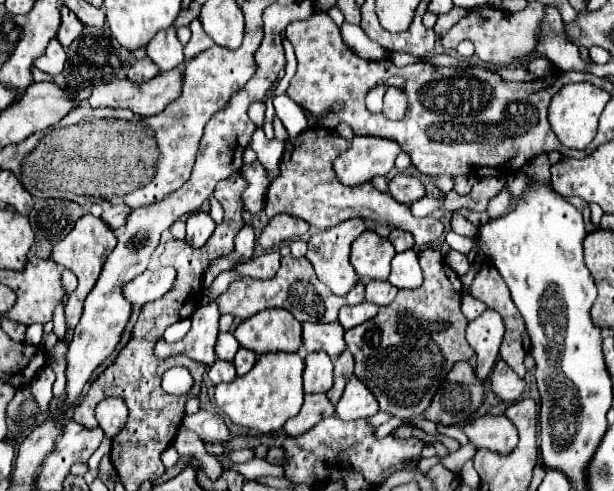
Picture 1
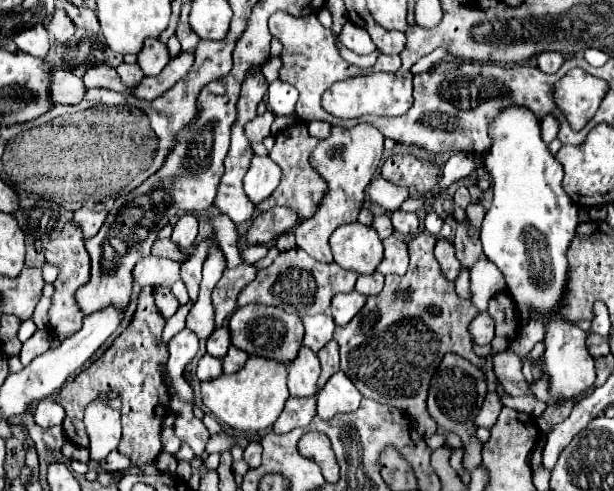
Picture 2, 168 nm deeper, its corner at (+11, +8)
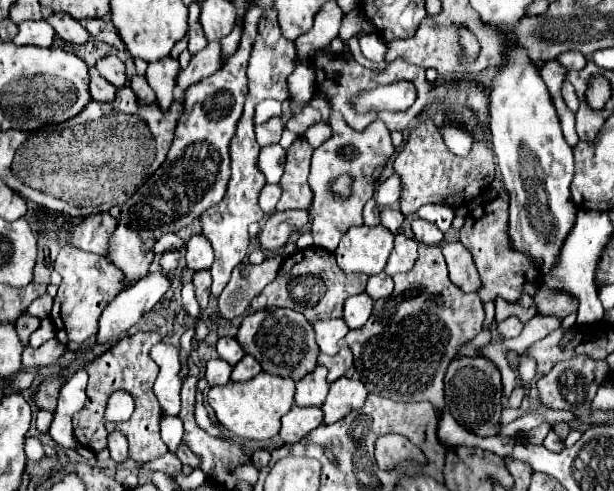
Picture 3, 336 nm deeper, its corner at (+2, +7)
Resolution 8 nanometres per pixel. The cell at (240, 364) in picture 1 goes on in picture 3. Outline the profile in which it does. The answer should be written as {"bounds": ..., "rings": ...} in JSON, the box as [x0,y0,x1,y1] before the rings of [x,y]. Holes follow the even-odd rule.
{"bounds":[231,356,261,382],"rings":[[[245,356],[239,364],[233,366],[231,380],[233,382],[247,382],[247,380],[255,378],[259,372],[261,372],[261,364],[253,356]]]}

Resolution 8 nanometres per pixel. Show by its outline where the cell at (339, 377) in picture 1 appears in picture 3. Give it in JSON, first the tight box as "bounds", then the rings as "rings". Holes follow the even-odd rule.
{"bounds":[319,346,355,382],"rings":[[[341,346],[339,352],[335,356],[327,356],[327,354],[319,354],[319,364],[325,366],[329,370],[329,382],[335,382],[341,376],[353,376],[355,366],[353,366],[353,354],[349,350],[349,346]]]}

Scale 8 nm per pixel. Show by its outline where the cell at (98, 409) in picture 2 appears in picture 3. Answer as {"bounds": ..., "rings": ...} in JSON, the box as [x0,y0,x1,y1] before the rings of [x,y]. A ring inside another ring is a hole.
{"bounds":[107,432,129,464],"rings":[[[111,432],[109,434],[109,444],[107,444],[109,452],[111,452],[111,458],[121,464],[129,458],[129,450],[127,450],[127,438],[121,434],[121,432]]]}

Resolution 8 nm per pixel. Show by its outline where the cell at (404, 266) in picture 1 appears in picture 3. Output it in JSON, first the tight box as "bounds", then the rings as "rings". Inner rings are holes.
{"bounds":[385,234,417,276],"rings":[[[397,234],[395,236],[395,248],[387,260],[385,272],[389,276],[395,276],[399,272],[407,272],[413,268],[417,260],[417,242],[409,238],[407,234]]]}

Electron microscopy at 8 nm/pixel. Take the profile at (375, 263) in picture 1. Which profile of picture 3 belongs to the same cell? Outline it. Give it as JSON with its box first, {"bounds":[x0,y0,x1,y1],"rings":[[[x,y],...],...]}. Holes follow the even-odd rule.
{"bounds":[335,226,393,276],"rings":[[[353,226],[341,238],[335,258],[343,272],[363,272],[367,276],[383,272],[393,250],[393,234],[385,226]]]}

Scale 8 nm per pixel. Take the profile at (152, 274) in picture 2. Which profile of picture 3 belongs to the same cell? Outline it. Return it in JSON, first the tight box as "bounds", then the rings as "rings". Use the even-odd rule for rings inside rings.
{"bounds":[161,250,181,274],"rings":[[[173,250],[165,252],[165,254],[161,256],[161,268],[163,268],[167,274],[171,274],[171,272],[177,268],[179,258],[181,258],[181,254],[179,254],[179,252],[173,252]]]}

